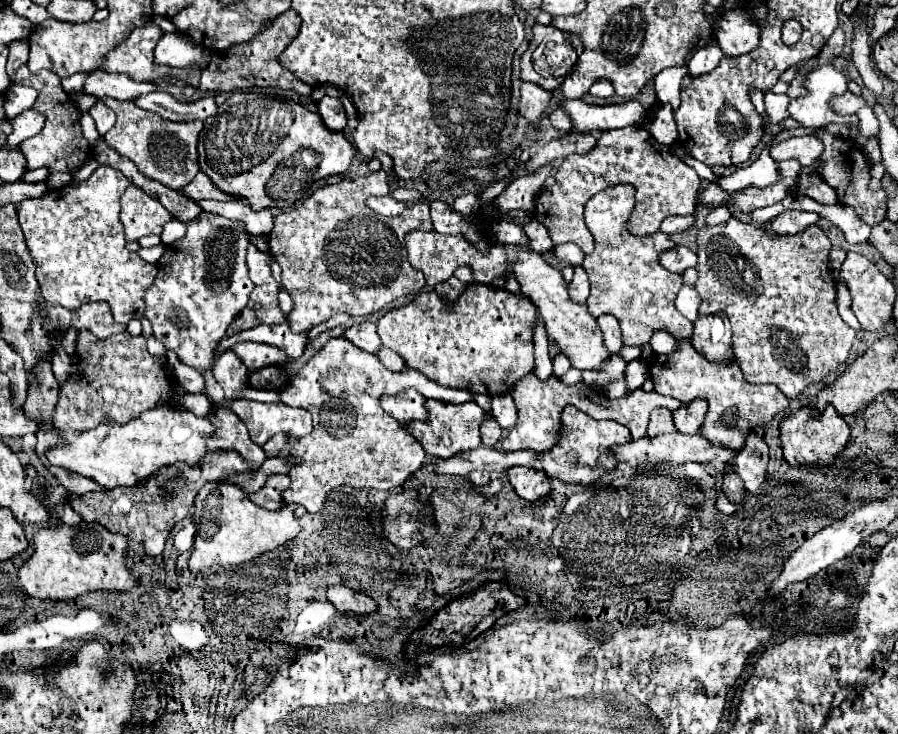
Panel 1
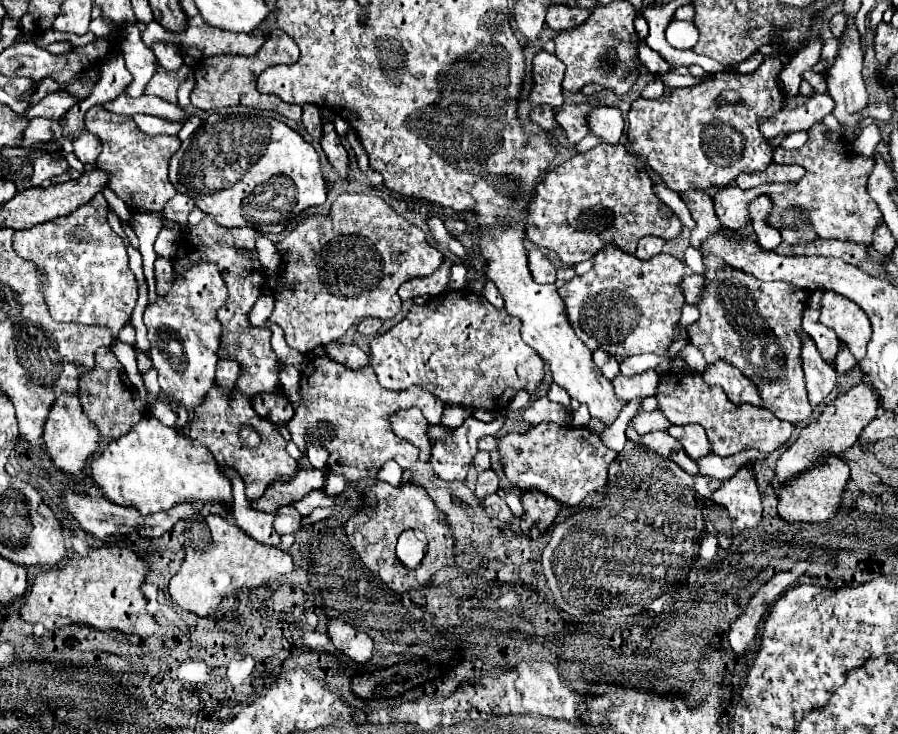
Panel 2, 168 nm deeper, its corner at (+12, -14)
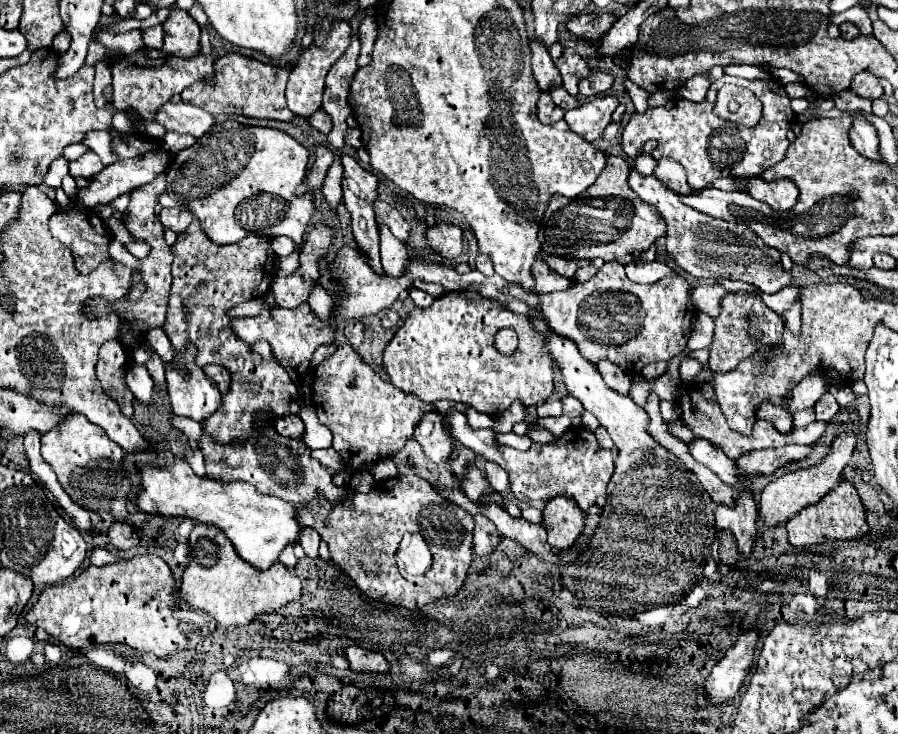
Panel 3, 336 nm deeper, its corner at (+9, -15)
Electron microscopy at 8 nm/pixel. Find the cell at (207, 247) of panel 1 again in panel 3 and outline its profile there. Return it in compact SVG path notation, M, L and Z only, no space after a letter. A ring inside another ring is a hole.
M192 344L184 352L176 352L174 362L170 366L166 366L166 382L168 382L168 394L170 394L174 414L196 420L196 422L202 422L208 416L212 416L212 412L218 410L218 406L222 402L222 394L206 378L202 368L196 366L194 358L196 358L196 348Z

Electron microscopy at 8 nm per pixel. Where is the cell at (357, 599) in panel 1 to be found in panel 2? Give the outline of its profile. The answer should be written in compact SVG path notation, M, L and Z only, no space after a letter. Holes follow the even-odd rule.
M329 619L327 623L327 633L335 645L337 651L349 655L357 663L367 663L371 659L373 651L373 641L367 633L355 629L343 619Z

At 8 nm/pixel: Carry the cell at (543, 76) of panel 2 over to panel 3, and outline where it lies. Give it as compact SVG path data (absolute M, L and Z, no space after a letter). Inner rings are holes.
M554 88L554 90L550 92L550 96L552 96L554 104L560 106L562 110L572 110L572 108L578 108L578 106L580 106L580 102L578 102L574 96L570 96L564 88Z

